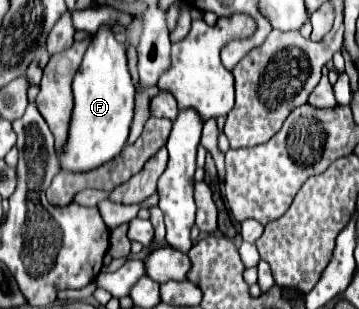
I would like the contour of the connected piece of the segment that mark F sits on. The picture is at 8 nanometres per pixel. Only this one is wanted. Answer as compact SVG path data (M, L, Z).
M102 26L88 46L72 82L72 96L74 110L60 166L68 172L90 172L122 152L134 116L134 84L126 66L126 48L116 42L108 26Z

